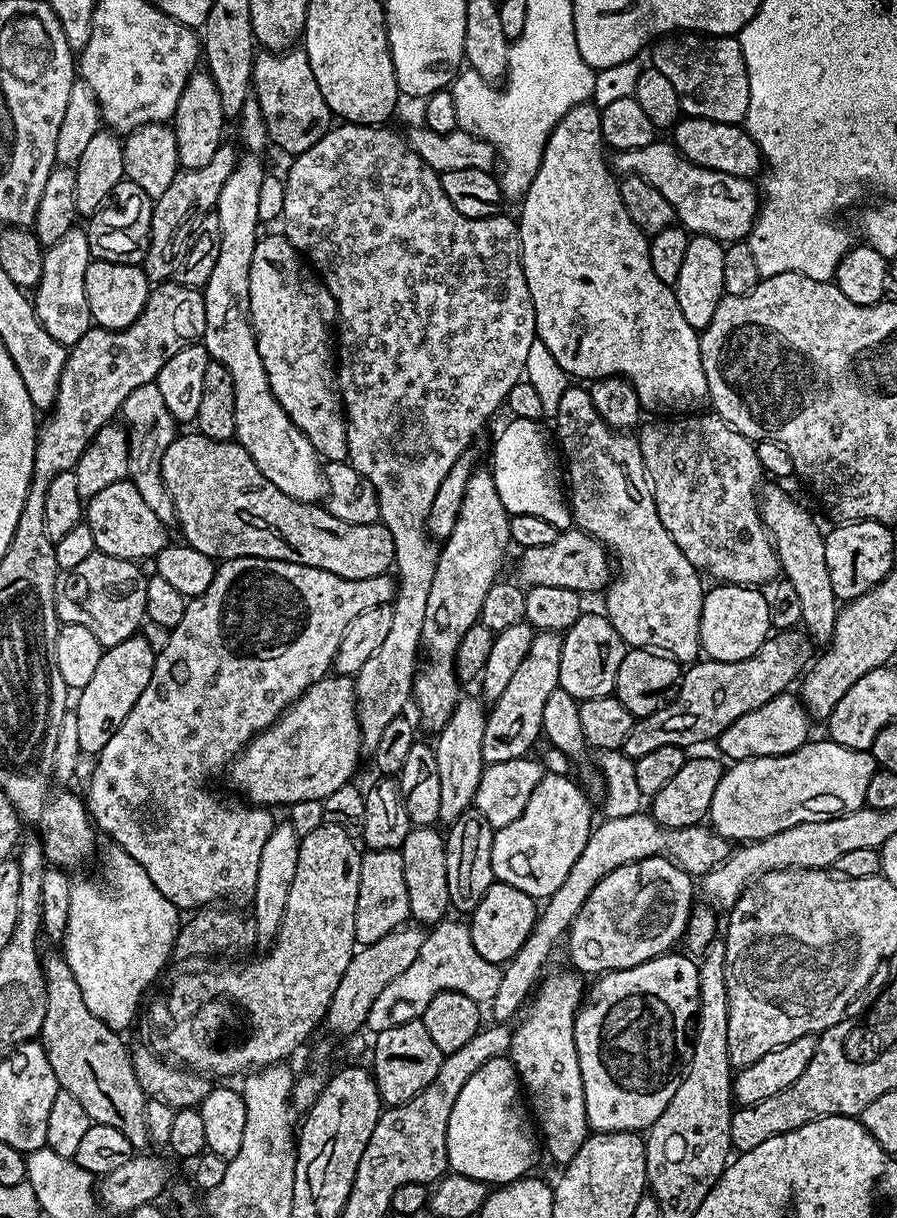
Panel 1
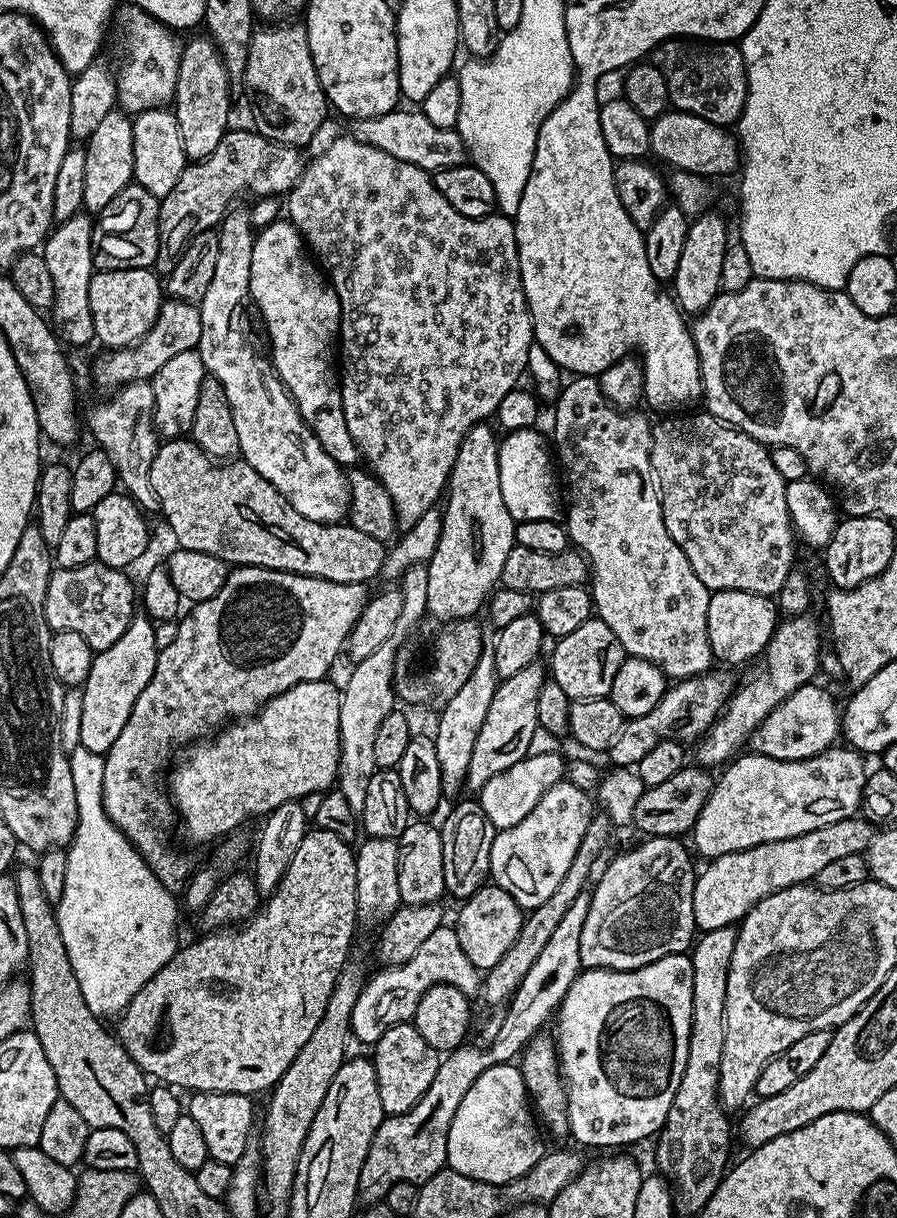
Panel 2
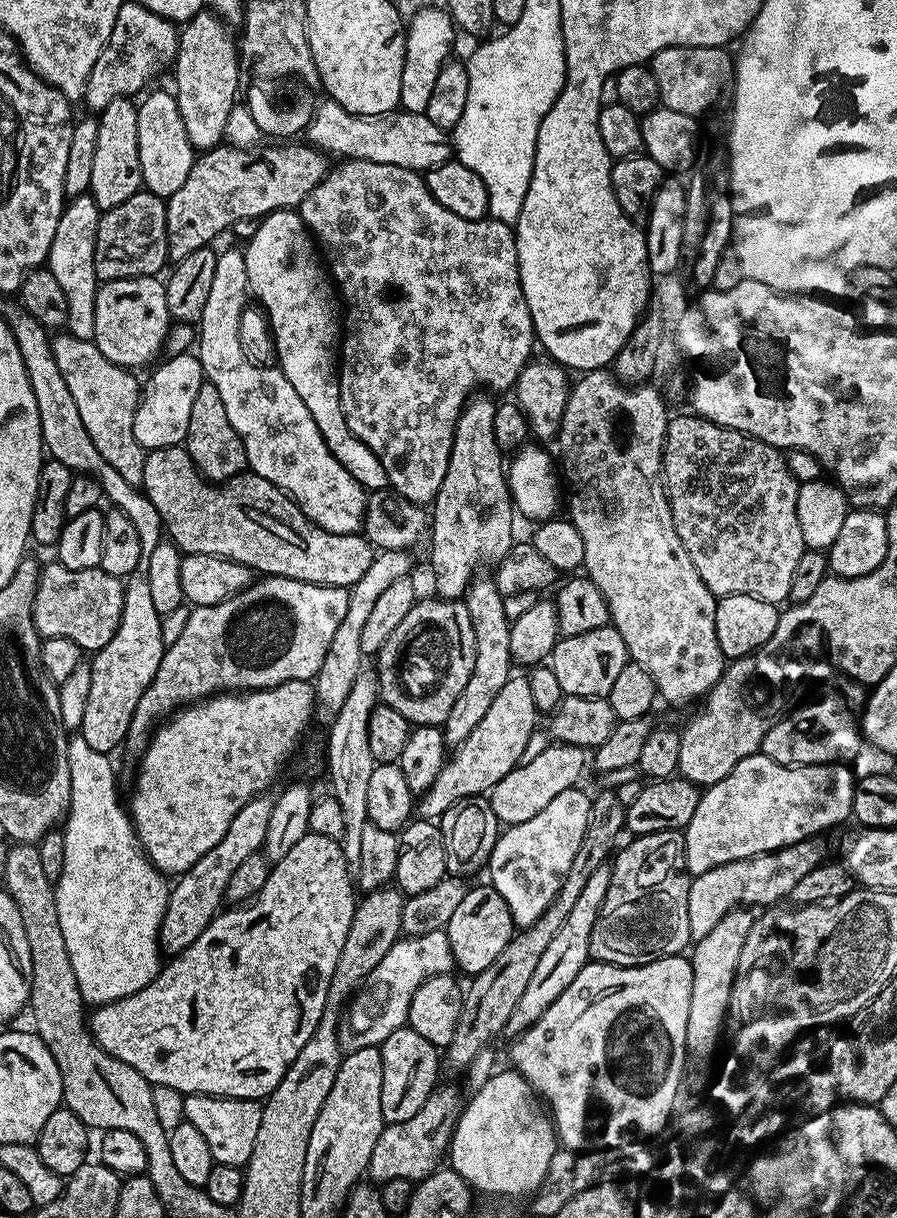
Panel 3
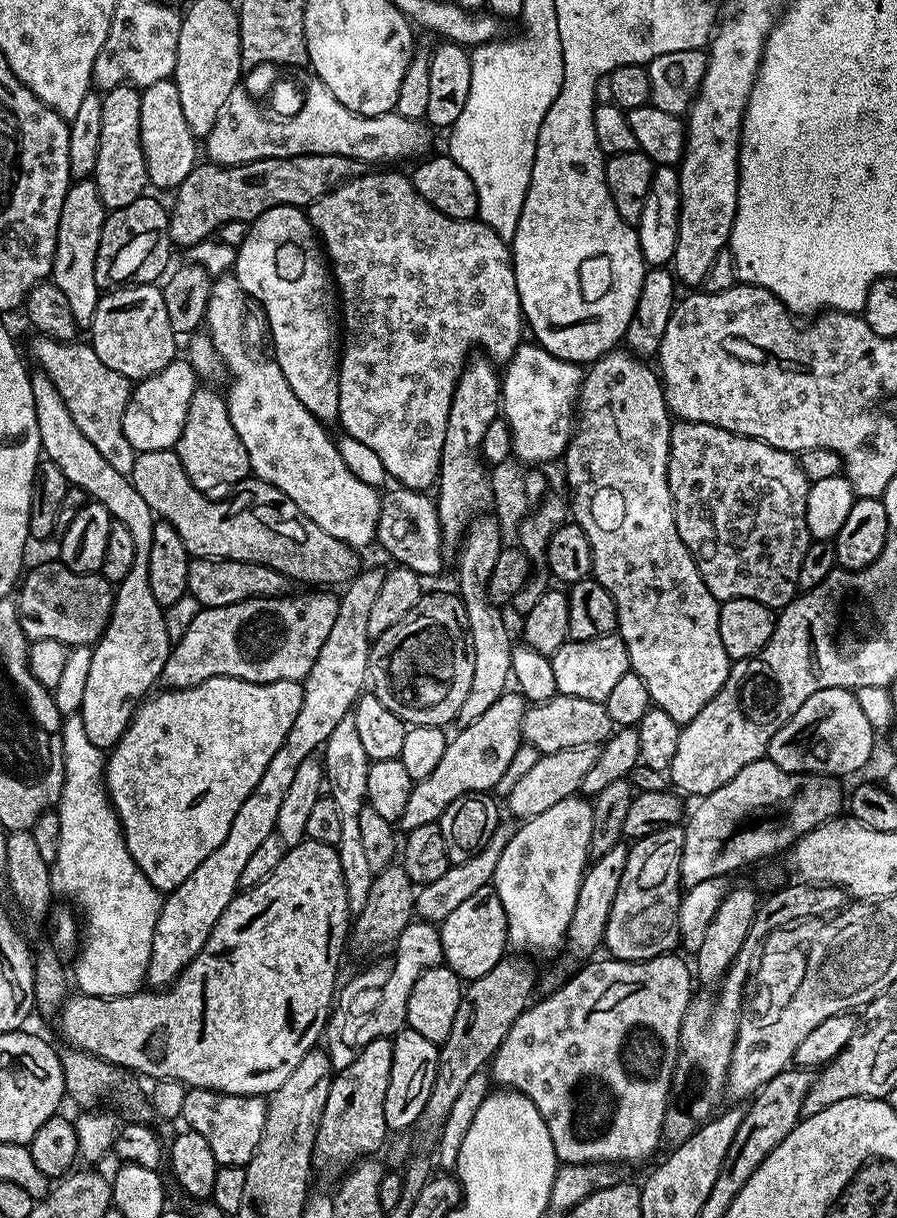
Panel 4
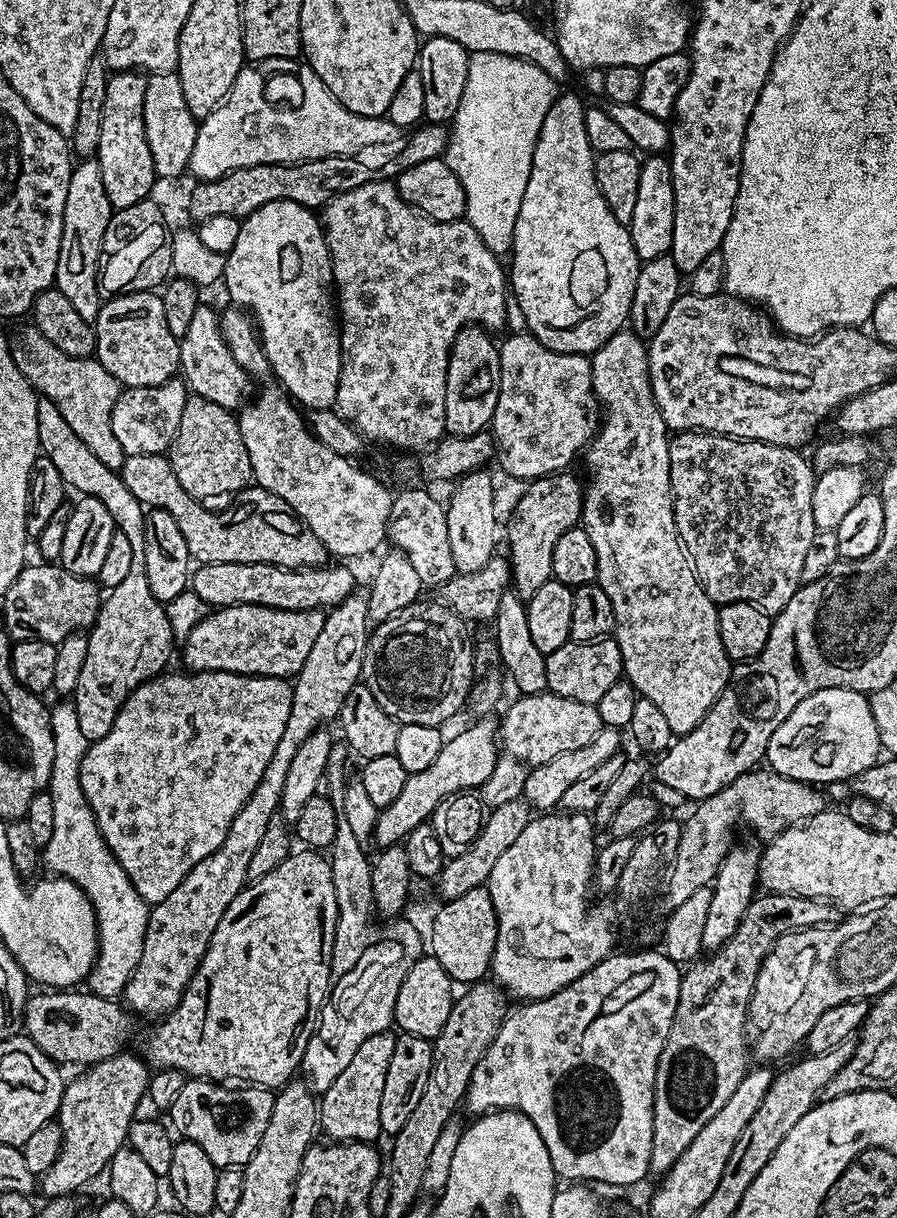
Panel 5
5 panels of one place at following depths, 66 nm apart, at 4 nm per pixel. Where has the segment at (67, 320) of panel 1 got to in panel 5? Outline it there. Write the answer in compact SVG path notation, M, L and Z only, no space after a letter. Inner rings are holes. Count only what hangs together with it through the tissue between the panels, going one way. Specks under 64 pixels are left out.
M84 158L73 167L70 174L70 190L66 190L62 246L58 258L55 287L74 305L83 320L95 321L100 313L102 289L100 287L100 251L114 209L106 198L106 186L102 186L102 170L95 158Z

